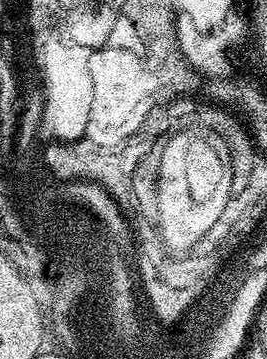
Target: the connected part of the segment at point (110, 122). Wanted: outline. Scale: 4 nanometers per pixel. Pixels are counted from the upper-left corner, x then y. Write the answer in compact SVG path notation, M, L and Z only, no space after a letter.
M120 44L116 51L108 50L106 59L90 57L93 100L88 114L86 137L100 147L117 149L124 140L134 135L151 111L159 105L168 93L168 82L158 78L158 62L144 62L140 54Z

